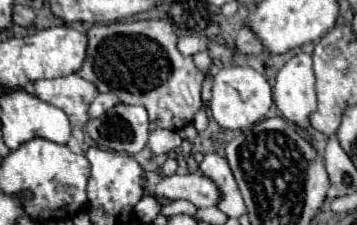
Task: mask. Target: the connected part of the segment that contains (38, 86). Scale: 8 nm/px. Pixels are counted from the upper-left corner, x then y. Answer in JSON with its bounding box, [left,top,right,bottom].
[34,73,98,129]

